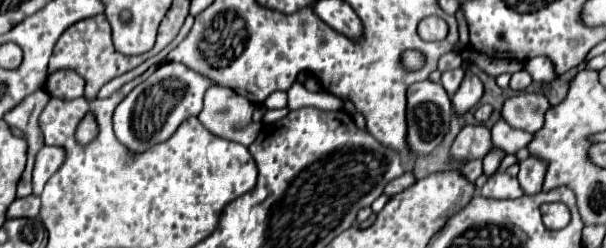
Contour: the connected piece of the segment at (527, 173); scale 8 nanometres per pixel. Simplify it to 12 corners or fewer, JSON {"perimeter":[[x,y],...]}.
{"perimeter":[[534,155],[520,163],[520,181],[526,195],[540,193],[546,163]]}

